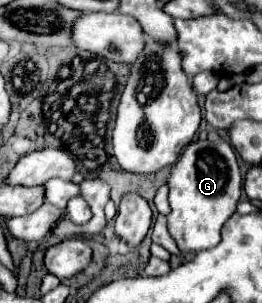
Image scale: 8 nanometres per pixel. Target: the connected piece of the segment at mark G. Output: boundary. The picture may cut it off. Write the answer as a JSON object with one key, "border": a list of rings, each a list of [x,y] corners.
{"border":[[[193,141],[181,153],[169,175],[169,203],[171,213],[167,215],[169,233],[177,241],[183,253],[199,253],[215,247],[221,241],[221,227],[235,213],[241,197],[241,171],[237,153],[227,141]]]}

